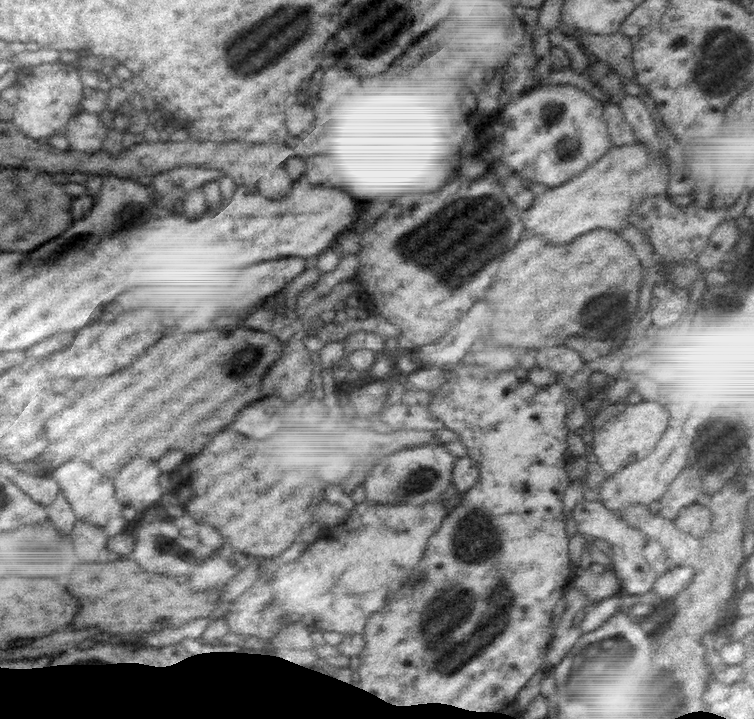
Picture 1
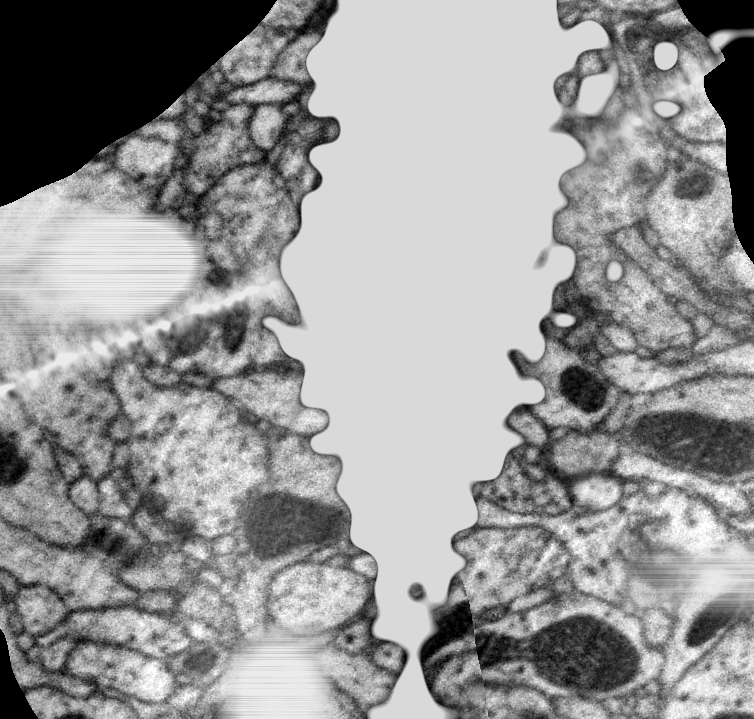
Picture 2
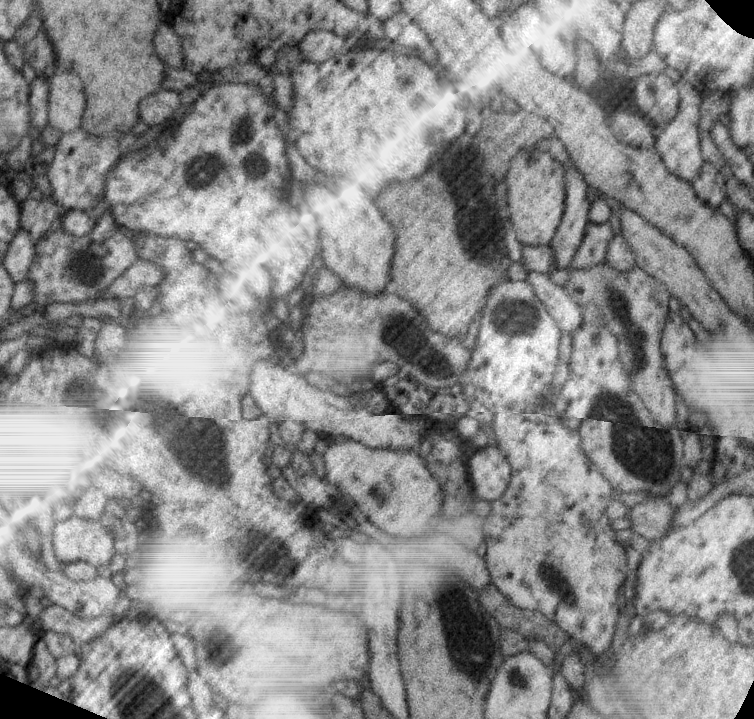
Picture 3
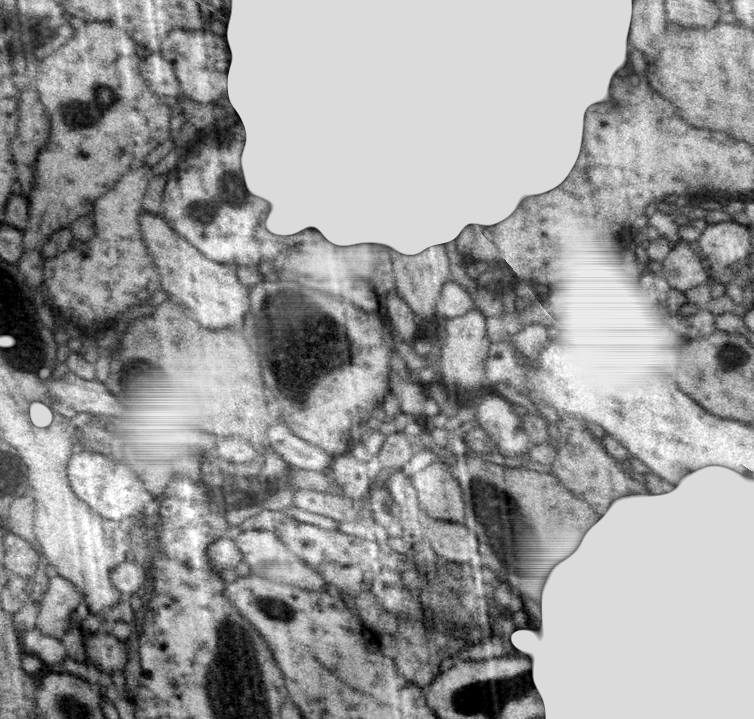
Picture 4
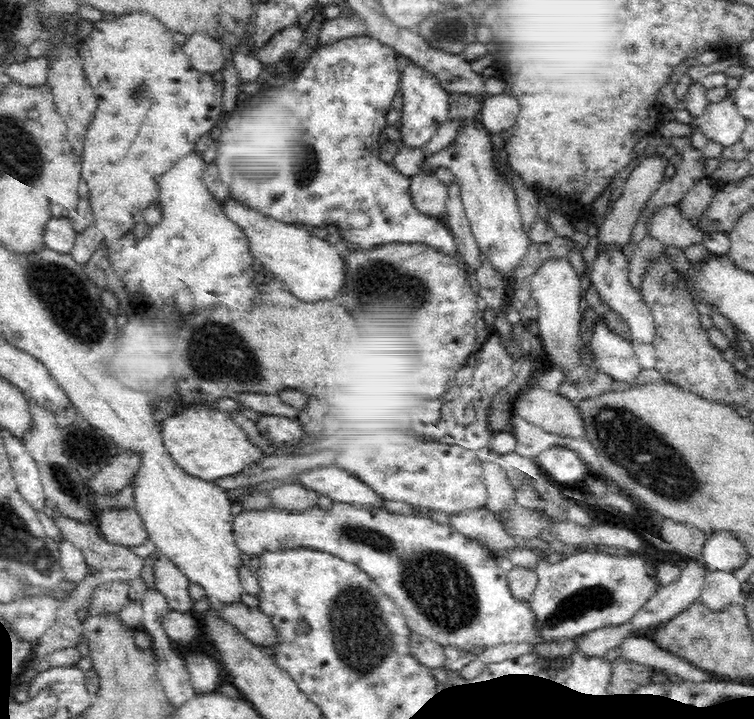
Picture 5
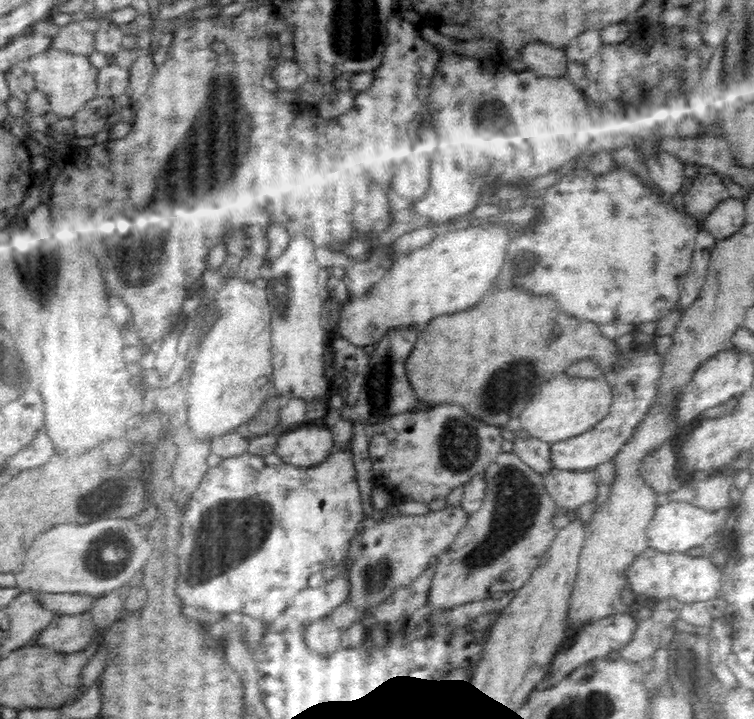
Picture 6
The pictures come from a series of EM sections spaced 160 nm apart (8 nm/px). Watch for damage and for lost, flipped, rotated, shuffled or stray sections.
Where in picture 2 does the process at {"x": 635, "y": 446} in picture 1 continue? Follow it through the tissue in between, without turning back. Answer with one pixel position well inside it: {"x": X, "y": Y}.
{"x": 308, "y": 599}

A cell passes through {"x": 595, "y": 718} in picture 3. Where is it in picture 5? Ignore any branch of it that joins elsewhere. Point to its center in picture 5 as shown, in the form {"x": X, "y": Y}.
{"x": 721, "y": 588}

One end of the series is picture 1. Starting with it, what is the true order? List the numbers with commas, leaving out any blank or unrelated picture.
1, 4, 5, 2, 3, 6

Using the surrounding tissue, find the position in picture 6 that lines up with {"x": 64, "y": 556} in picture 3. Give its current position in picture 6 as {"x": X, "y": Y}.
{"x": 48, "y": 82}

